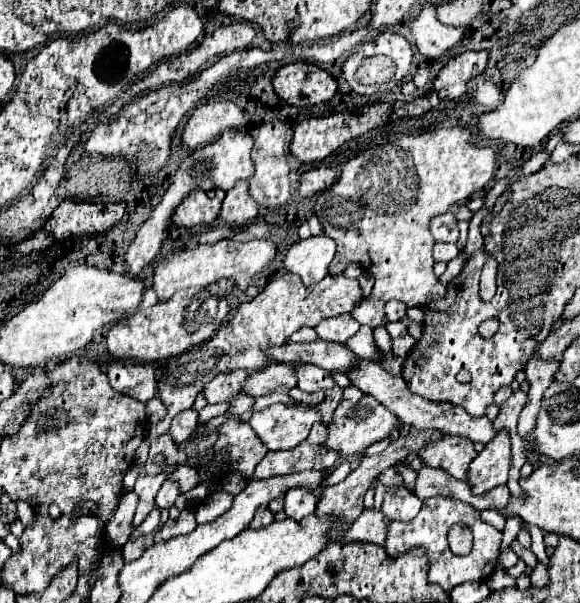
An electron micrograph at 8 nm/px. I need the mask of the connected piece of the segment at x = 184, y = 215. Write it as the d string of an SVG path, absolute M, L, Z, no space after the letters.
M193 190L185 196L185 202L181 202L173 212L173 222L177 226L195 228L195 226L209 226L221 210L225 192L215 190L213 198L205 190Z

